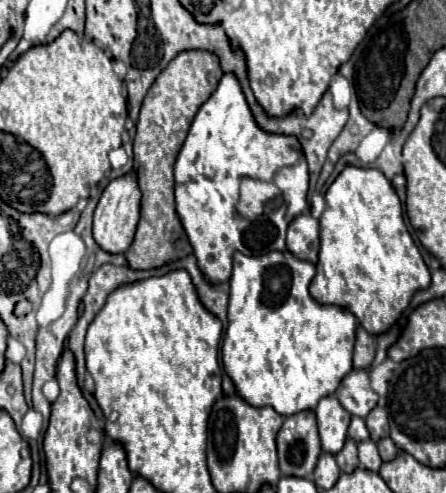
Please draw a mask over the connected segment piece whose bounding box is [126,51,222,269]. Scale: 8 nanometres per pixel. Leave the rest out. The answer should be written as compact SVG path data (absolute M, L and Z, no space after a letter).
M184 51L158 75L150 87L138 119L138 135L134 139L134 171L142 193L140 221L134 243L126 251L130 269L158 269L164 263L184 259L192 253L188 237L174 209L174 161L188 135L192 119L214 87L208 83L208 73L222 73L218 57L208 51Z

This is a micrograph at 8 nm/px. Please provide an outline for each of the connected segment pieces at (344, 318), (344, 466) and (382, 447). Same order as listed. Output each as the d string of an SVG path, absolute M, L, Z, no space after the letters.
M272 251L268 255L260 255L260 257L244 257L242 253L236 253L232 257L232 277L229 279L230 293L228 302L228 329L224 335L224 343L222 343L222 363L224 363L224 371L228 373L228 377L232 379L238 395L252 407L274 407L280 415L288 417L292 413L300 413L300 411L314 411L318 401L322 397L334 395L334 391L338 389L340 381L352 371L352 351L356 341L356 325L354 325L354 315L348 309L340 309L340 307L322 307L320 303L316 303L310 293L310 281L316 273L316 267L308 261L300 261L296 259L292 253L284 251Z
M352 439L346 441L344 449L336 455L336 463L342 473L352 473L358 467L358 457L356 457L356 443Z
M390 437L380 439L380 443L378 443L378 451L380 451L380 457L382 457L384 461L392 461L392 459L396 459L396 455L398 455L398 449L396 449L396 445L392 443Z

